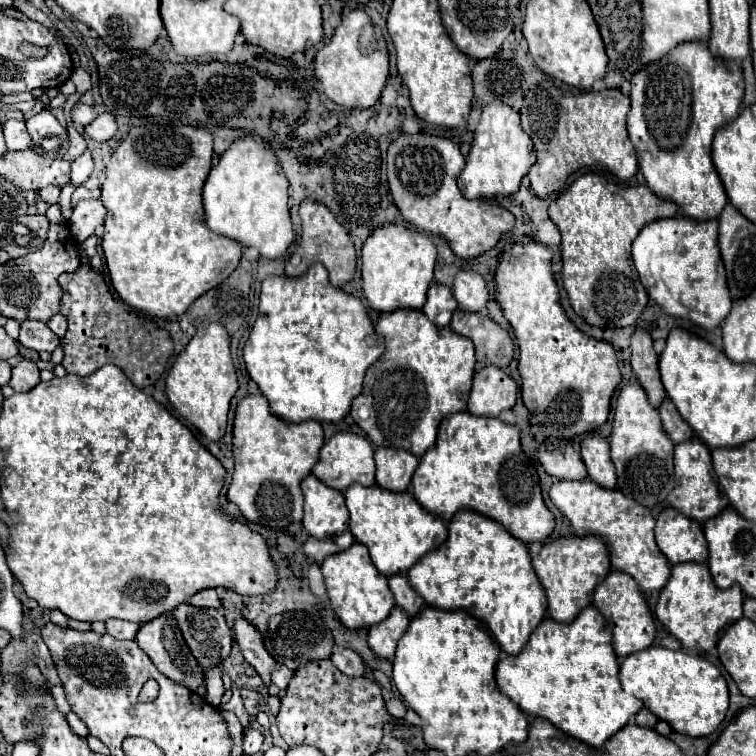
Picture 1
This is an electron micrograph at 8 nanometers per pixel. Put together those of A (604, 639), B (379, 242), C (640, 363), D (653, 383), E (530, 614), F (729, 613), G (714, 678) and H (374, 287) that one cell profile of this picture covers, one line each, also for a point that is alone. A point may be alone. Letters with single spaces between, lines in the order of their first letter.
A
B H
C D
E
F
G

